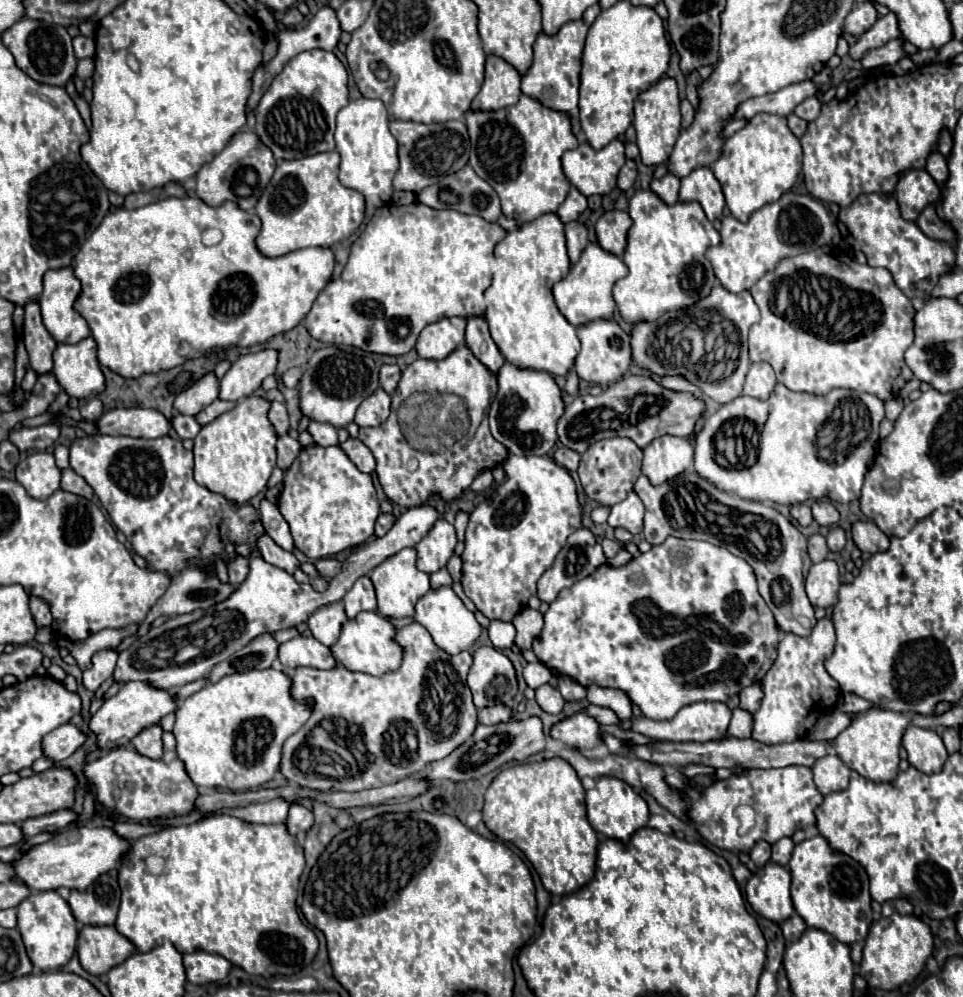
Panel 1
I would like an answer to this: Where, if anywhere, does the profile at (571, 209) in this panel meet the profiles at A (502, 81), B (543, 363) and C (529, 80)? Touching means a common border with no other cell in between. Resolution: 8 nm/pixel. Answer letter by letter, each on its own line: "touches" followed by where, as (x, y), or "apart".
A: apart
B: touches (559, 219)
C: apart

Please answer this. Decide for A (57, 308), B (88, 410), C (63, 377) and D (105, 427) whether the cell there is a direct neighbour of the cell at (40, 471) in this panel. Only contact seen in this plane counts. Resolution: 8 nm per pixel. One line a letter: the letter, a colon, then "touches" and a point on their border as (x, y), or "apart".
A: apart
B: apart
C: apart
D: apart

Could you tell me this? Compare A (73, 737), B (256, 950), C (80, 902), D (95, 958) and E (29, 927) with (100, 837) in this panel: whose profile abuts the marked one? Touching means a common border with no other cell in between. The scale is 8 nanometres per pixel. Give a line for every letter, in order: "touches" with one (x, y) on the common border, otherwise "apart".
A: apart
B: touches (126, 854)
C: touches (90, 884)
D: apart
E: touches (45, 889)

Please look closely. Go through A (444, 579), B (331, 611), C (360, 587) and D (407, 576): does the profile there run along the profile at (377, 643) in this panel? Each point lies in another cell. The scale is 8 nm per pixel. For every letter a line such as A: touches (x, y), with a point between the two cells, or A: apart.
A: apart
B: touches (339, 633)
C: touches (360, 612)
D: touches (381, 613)

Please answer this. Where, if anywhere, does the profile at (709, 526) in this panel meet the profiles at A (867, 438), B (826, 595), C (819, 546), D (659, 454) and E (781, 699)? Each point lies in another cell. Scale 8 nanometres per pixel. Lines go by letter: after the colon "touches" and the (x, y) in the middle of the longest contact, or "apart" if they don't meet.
A: touches (730, 492)
B: touches (805, 587)
C: touches (807, 550)
D: touches (664, 482)
E: touches (802, 635)

